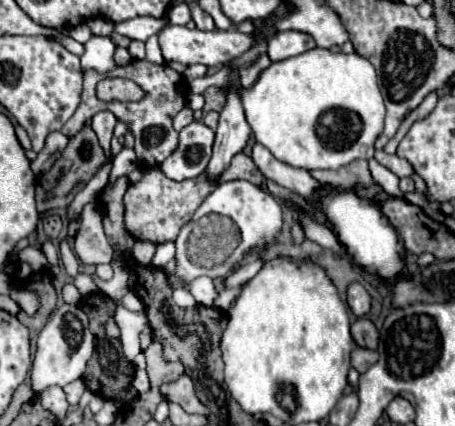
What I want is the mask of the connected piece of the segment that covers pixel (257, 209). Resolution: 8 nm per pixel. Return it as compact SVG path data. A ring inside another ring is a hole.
M233 180L233 182L223 182L223 184L219 184L219 186L203 200L203 204L197 208L193 220L187 222L187 224L181 228L181 232L179 232L177 240L175 240L175 246L177 246L177 252L175 252L175 260L177 260L175 276L185 282L185 286L179 286L179 288L173 290L173 300L177 302L177 306L181 306L181 308L195 306L195 298L191 296L191 292L189 292L189 288L187 288L187 284L191 284L191 280L195 280L197 276L209 276L211 280L229 276L231 270L233 270L235 266L239 266L239 264L243 262L243 258L251 252L251 248L261 248L261 246L265 246L265 244L275 242L275 238L281 234L281 226L283 226L281 206L277 204L277 200L275 200L269 192L263 192L261 188L253 186L253 184L247 182L247 180ZM211 212L217 212L217 214L223 214L223 216L233 218L233 222L235 222L235 224L239 226L239 230L241 230L241 244L237 246L237 250L231 254L231 258L229 258L225 264L207 270L207 268L201 268L201 266L191 264L189 258L187 258L187 254L185 254L185 248L187 248L187 238L189 238L189 234L191 234L193 222L199 220L199 218L205 216L205 214L211 214Z

